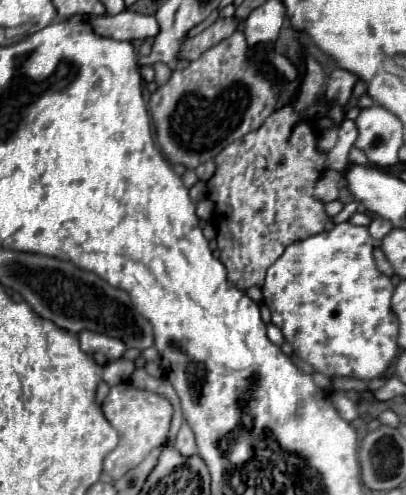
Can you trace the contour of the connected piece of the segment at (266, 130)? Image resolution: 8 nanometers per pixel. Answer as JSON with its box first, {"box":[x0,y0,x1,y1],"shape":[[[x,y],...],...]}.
{"box":[208,57,328,291],"shape":[[[306,57],[306,71],[294,99],[276,109],[256,131],[250,131],[240,141],[224,147],[224,151],[220,151],[220,155],[214,159],[216,173],[208,181],[208,197],[216,205],[216,215],[222,218],[218,220],[217,247],[220,249],[220,261],[228,269],[228,281],[238,289],[246,291],[252,285],[262,287],[268,267],[284,253],[284,247],[324,231],[328,215],[324,213],[324,203],[314,197],[314,187],[316,181],[326,173],[326,153],[318,149],[312,121],[300,121],[300,113],[316,103],[324,77],[322,65],[316,59]]]}

